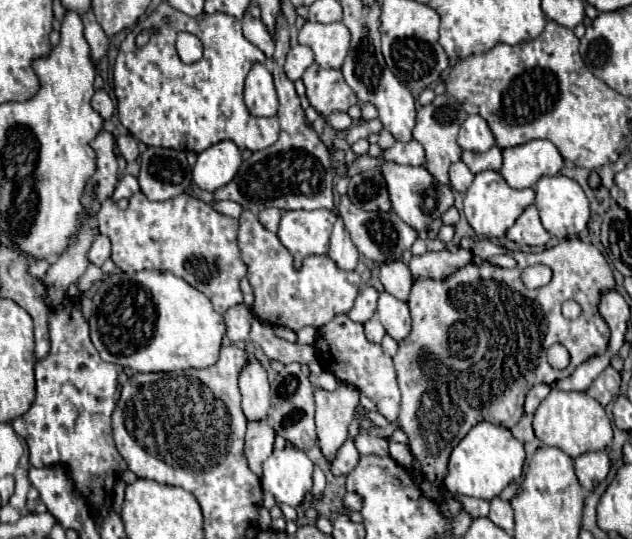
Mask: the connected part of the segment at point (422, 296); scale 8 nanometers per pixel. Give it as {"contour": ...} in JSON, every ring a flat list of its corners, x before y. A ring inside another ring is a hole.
{"contour":[[488,262,482,266,468,264,444,280,416,278,408,296,412,312,412,332,398,344,394,366,398,374,398,386,402,392,398,426,408,436,408,448,422,464,424,478,442,488,448,474,450,452,458,442,482,420,490,420,496,426,512,428,524,416,524,396,534,384,554,384,574,372,578,364,592,356,600,356,608,348,610,330,598,312,596,300,576,300,582,312,576,320,562,316,562,300,554,296,554,284,540,286,536,290,524,288,520,278,524,268,498,268],[560,342,570,352,570,366,566,370,554,370,546,360,546,350]]}

